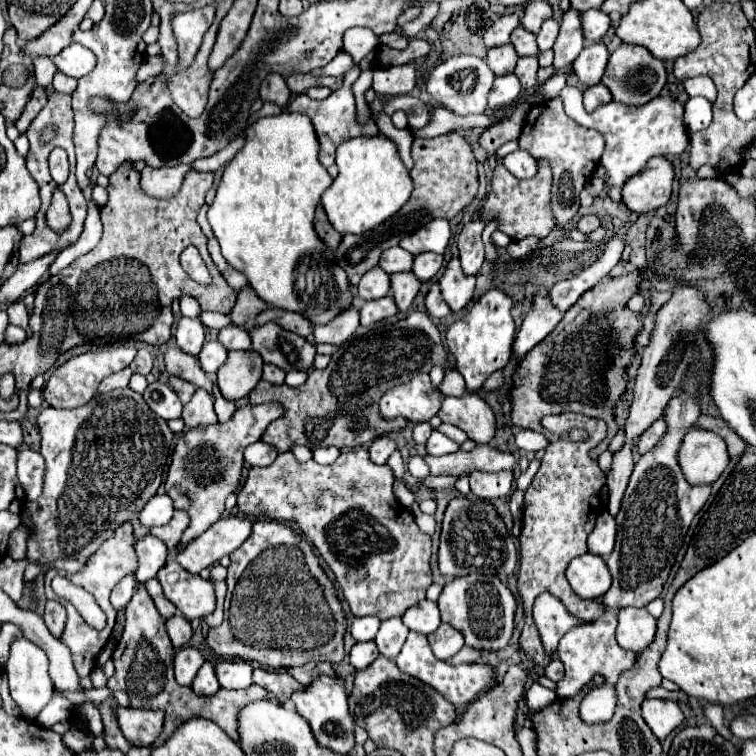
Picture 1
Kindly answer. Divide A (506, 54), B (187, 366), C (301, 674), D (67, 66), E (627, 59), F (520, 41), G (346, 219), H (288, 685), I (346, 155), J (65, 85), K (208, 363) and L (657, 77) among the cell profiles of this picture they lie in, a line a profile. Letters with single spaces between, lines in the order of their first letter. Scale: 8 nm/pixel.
A
B
C
D
E L
F
G I
H
J
K

